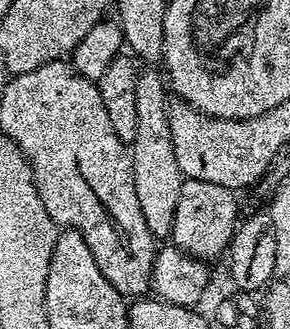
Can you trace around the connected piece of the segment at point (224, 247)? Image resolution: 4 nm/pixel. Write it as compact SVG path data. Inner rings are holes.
M184 179L170 235L174 247L204 262L211 262L214 256L222 252L224 255L231 247L231 239L235 236L237 221L240 219L235 196L232 189L217 186L217 182Z

